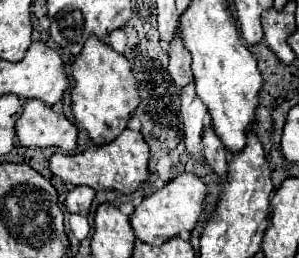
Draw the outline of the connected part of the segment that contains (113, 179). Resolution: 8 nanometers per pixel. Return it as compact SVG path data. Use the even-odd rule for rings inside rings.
M126 129L124 133L120 133L116 141L108 145L88 147L80 155L56 153L50 159L50 171L68 185L86 185L92 187L94 191L116 189L120 193L134 193L142 189L142 185L148 181L148 145L142 133Z

